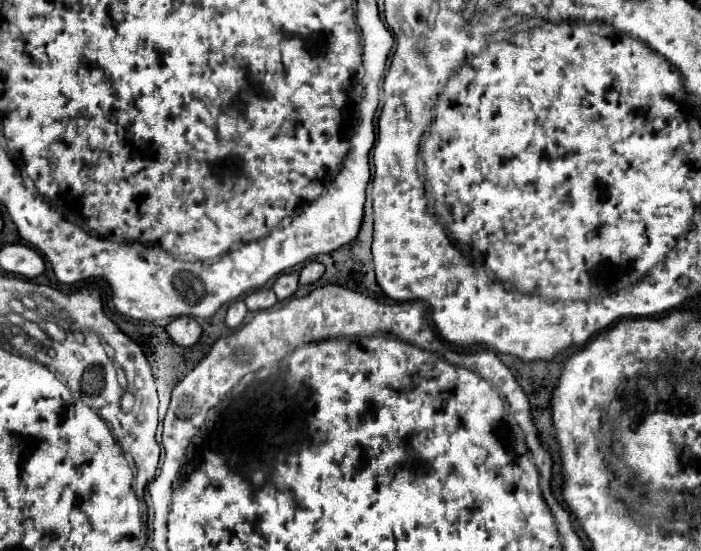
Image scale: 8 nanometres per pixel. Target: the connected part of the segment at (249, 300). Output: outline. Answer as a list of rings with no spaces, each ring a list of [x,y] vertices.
[[[256,289],[256,291],[252,291],[252,293],[244,299],[244,303],[246,303],[246,307],[248,307],[250,311],[260,311],[260,309],[270,309],[270,307],[274,307],[274,305],[278,303],[278,299],[276,299],[276,295],[274,295],[272,289]]]

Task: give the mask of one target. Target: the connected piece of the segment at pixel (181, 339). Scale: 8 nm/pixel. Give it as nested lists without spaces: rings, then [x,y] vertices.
[[[178,317],[174,319],[168,327],[166,327],[170,339],[176,343],[176,345],[182,345],[182,347],[190,347],[194,345],[200,335],[202,335],[202,327],[196,319],[192,317]]]

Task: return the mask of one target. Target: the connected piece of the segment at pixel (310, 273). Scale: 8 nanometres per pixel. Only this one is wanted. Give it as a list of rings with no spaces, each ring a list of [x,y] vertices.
[[[310,261],[300,271],[300,283],[304,283],[304,285],[314,283],[314,281],[318,281],[322,277],[322,273],[324,273],[324,265],[318,263],[318,261]]]

